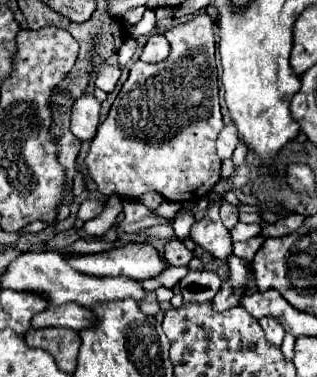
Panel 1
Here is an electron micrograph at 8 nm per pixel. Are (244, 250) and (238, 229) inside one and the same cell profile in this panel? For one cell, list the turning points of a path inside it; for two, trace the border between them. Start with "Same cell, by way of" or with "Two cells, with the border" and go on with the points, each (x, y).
Two cells, with the border (234, 243), (247, 241), (249, 240), (249, 238), (254, 238), (255, 236), (260, 235)

